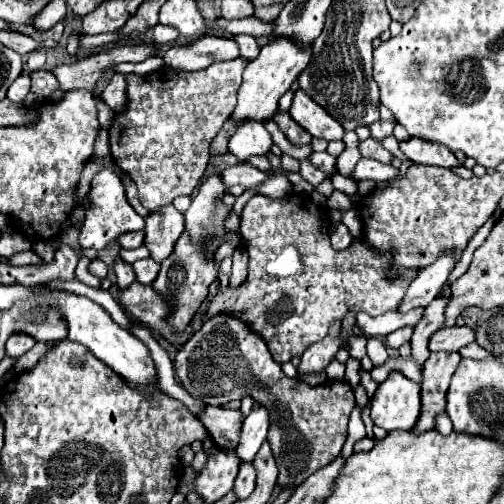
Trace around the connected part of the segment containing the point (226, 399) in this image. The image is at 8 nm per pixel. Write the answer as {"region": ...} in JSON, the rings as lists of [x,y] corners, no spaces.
{"region":[[[216,315],[210,321],[202,325],[200,331],[196,331],[186,345],[182,345],[174,357],[174,371],[180,377],[184,389],[200,399],[202,403],[210,405],[226,405],[234,399],[242,399],[244,395],[250,395],[258,405],[268,409],[270,415],[270,429],[268,429],[268,443],[272,447],[272,455],[276,459],[278,467],[278,485],[282,489],[294,485],[302,485],[306,477],[316,473],[318,469],[332,463],[346,441],[348,435],[348,417],[354,409],[354,389],[344,381],[326,381],[324,385],[310,387],[304,383],[296,383],[294,379],[286,377],[282,367],[272,361],[272,355],[268,353],[268,347],[264,345],[262,337],[256,337],[248,325],[244,325],[238,317],[224,317]]]}

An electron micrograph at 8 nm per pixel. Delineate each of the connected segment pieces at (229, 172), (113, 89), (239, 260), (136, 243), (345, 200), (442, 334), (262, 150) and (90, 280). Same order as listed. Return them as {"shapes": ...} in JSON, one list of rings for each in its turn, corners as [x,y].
{"shapes":[[[[238,163],[238,165],[222,171],[222,181],[224,181],[226,187],[244,185],[248,189],[248,187],[254,187],[254,185],[262,183],[264,179],[268,179],[268,173],[252,167],[250,163]]],[[[122,73],[112,75],[112,79],[108,81],[106,89],[102,91],[102,99],[104,99],[104,103],[106,103],[112,111],[124,107],[124,101],[126,101],[124,89],[126,89],[126,85],[124,85],[124,75],[122,75]]],[[[242,247],[237,248],[232,255],[232,271],[229,280],[230,287],[244,283],[248,275],[248,254]]],[[[134,231],[134,233],[124,233],[124,235],[120,235],[120,245],[124,247],[124,249],[136,249],[136,247],[140,247],[142,243],[144,243],[144,231]]],[[[334,191],[332,197],[328,197],[328,207],[338,209],[338,211],[348,211],[348,209],[352,209],[352,201],[350,201],[348,195],[344,195],[340,191]]],[[[446,327],[436,333],[432,333],[428,341],[430,351],[458,351],[464,345],[474,341],[474,333],[468,327]]],[[[248,121],[246,125],[240,125],[236,133],[232,135],[232,141],[228,143],[228,149],[232,155],[238,157],[238,161],[246,161],[252,155],[268,155],[272,147],[272,137],[266,131],[264,125],[256,121]]],[[[82,257],[82,259],[80,259],[80,263],[78,263],[78,267],[76,267],[76,271],[74,271],[76,279],[78,279],[80,283],[84,283],[84,285],[100,287],[100,279],[98,279],[98,277],[94,277],[94,275],[90,275],[88,265],[90,265],[90,263],[88,263],[88,259],[86,259],[86,257]]]]}

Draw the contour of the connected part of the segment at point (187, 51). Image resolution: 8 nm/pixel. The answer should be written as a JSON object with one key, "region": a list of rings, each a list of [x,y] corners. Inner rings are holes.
{"region":[[[202,35],[190,45],[174,45],[166,51],[164,61],[174,69],[204,69],[218,61],[230,61],[238,57],[238,45],[234,39],[220,39],[214,35]]]}

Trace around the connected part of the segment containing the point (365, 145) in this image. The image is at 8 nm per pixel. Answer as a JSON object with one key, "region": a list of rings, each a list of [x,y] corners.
{"region":[[[372,137],[360,143],[360,153],[362,153],[362,157],[370,157],[370,159],[376,159],[382,163],[390,163],[390,159],[392,159],[392,153],[386,151],[380,141],[376,141],[376,139],[372,141]]]}

